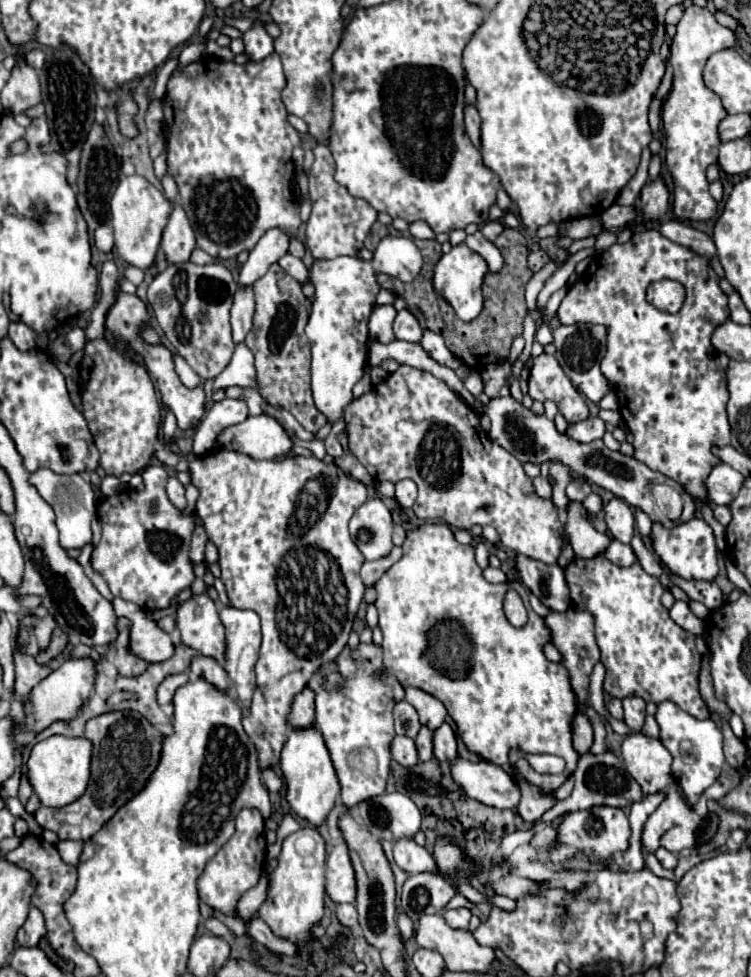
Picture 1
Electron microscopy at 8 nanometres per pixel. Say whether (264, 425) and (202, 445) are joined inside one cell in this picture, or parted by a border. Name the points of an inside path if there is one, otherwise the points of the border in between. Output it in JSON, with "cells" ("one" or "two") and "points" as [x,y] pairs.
{"cells":"two","points":[[219,447],[217,437],[227,427],[243,423],[249,415]]}

